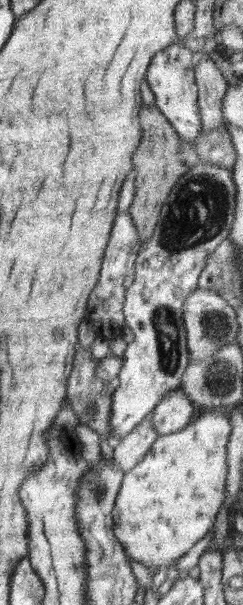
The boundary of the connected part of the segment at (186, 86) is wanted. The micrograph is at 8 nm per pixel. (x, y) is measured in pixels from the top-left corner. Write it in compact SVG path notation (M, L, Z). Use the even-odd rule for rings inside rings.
M175 43L155 53L146 74L146 81L155 96L154 104L157 109L167 118L181 140L194 143L203 132L199 113L198 84L194 75L195 66L194 53L182 43Z

